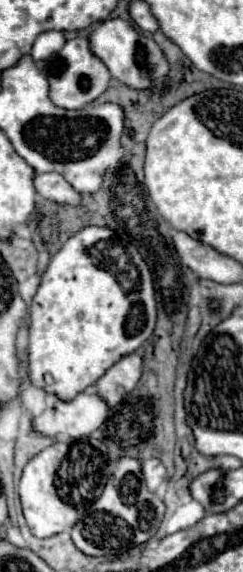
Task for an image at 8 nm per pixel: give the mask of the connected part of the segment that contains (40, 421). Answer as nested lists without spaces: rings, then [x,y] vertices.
[[[91,390],[81,392],[71,402],[61,402],[53,394],[47,394],[45,402],[45,412],[33,418],[33,430],[49,438],[59,434],[85,438],[93,434],[109,416],[107,404]]]

